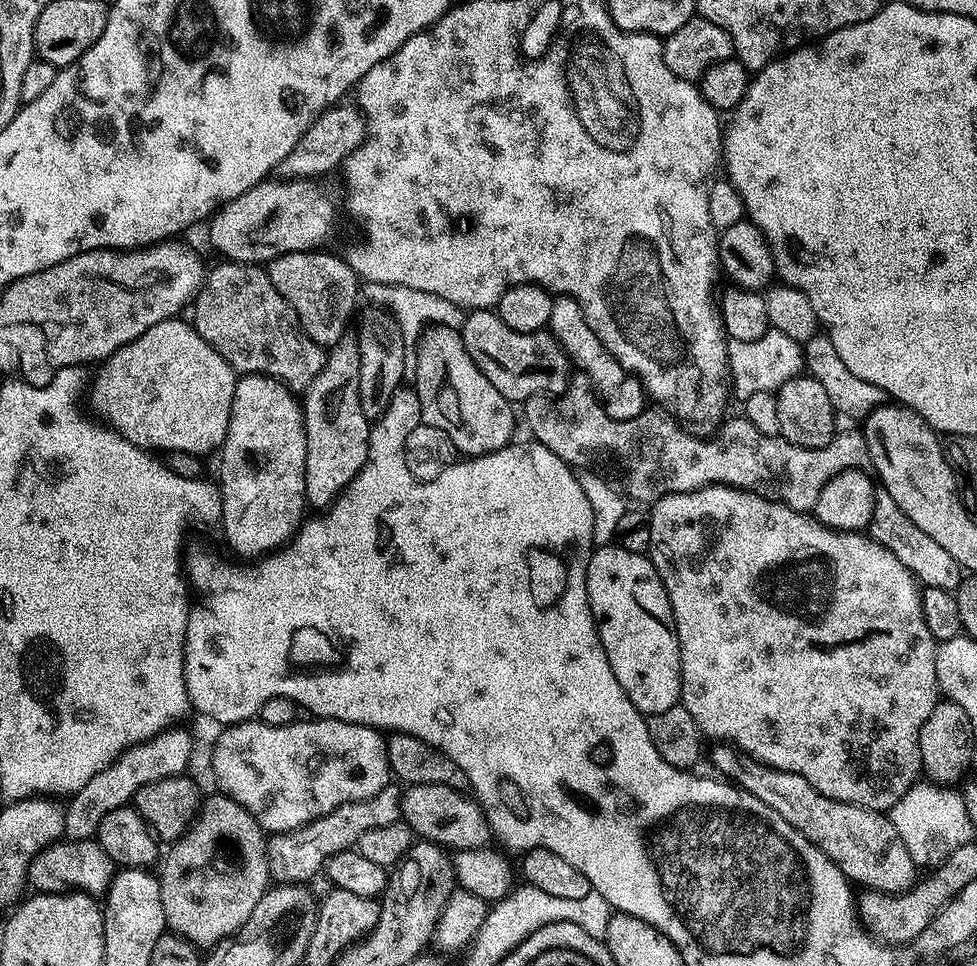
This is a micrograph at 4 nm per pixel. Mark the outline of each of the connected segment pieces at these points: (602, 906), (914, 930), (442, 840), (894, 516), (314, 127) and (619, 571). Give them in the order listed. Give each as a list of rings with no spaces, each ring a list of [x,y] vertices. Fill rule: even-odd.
[[[527,882],[515,887],[506,898],[493,903],[490,912],[493,917],[500,916],[500,929],[496,936],[504,940],[505,949],[508,950],[519,946],[530,934],[542,930],[542,926],[550,926],[554,922],[570,922],[574,926],[582,926],[586,934],[603,940],[610,926],[610,918],[614,915],[614,909],[608,905],[606,898],[597,892],[586,894],[586,898],[554,898],[554,894],[546,894],[546,890],[538,890]]]
[[[940,864],[930,877],[921,879],[911,888],[899,894],[885,894],[875,890],[864,890],[858,896],[858,911],[860,921],[873,937],[886,944],[905,945],[911,943],[931,920],[941,911],[951,899],[948,897],[948,867]]]
[[[414,784],[405,787],[400,807],[403,823],[412,829],[420,840],[439,844],[445,850],[487,849],[494,831],[479,804],[471,795],[450,786]]]
[[[883,490],[876,493],[876,509],[872,515],[870,535],[886,550],[890,550],[894,558],[898,558],[898,562],[902,562],[902,566],[906,566],[906,570],[910,570],[924,588],[937,588],[955,593],[960,585],[960,564],[954,562],[954,558],[950,558],[950,554],[946,554],[946,550],[942,550],[942,546],[938,546],[938,542],[934,542],[930,534],[922,534],[922,530],[918,530],[918,526],[914,526],[914,522],[910,522],[910,518],[906,518],[902,510],[898,510],[894,498],[890,498],[890,494]]]
[[[341,102],[331,108],[325,110],[319,118],[314,121],[306,130],[306,134],[302,136],[298,142],[298,146],[286,154],[286,158],[282,158],[282,162],[276,167],[275,175],[280,178],[324,178],[327,172],[332,172],[343,165],[344,159],[354,150],[358,150],[362,146],[364,139],[368,136],[368,122],[364,113],[359,107],[352,102]]]
[[[600,546],[588,559],[586,570],[586,590],[592,617],[596,623],[596,633],[604,647],[610,670],[618,678],[618,686],[626,690],[626,698],[634,702],[639,712],[648,716],[662,714],[680,703],[680,647],[676,637],[676,627],[672,621],[670,598],[658,578],[658,570],[643,552],[631,552],[615,546]]]

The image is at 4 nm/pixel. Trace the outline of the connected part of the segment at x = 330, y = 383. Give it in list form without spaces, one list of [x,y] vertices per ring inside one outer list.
[[[346,334],[327,349],[324,369],[303,393],[302,411],[306,434],[306,494],[307,507],[328,510],[355,476],[364,469],[368,453],[370,421],[362,410],[358,378],[360,351],[355,335]]]

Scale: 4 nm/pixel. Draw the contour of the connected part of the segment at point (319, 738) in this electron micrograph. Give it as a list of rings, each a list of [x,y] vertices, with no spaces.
[[[253,718],[225,727],[221,732],[224,733],[212,748],[212,772],[220,783],[219,791],[250,810],[252,817],[268,834],[302,828],[344,804],[378,794],[378,790],[390,782],[388,745],[375,728],[319,718],[300,718],[295,724],[286,726],[266,726]]]

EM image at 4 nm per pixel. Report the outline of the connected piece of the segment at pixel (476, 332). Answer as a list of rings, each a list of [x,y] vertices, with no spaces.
[[[472,310],[467,313],[459,333],[478,370],[490,378],[490,386],[494,386],[494,390],[498,390],[498,394],[506,399],[523,402],[532,396],[555,398],[568,389],[574,368],[564,347],[552,337],[551,332],[510,330],[510,326],[506,326],[495,311]]]

